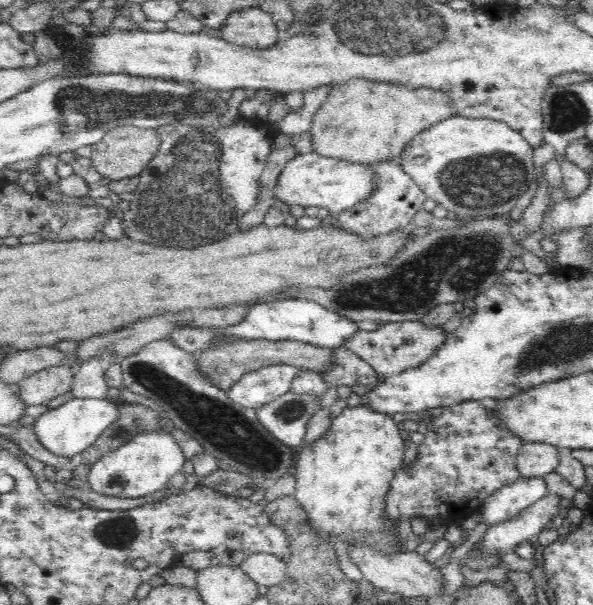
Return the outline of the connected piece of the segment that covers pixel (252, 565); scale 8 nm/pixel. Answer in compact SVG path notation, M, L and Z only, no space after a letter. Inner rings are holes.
M269 554L252 555L240 568L254 584L269 589L286 580L287 566Z

